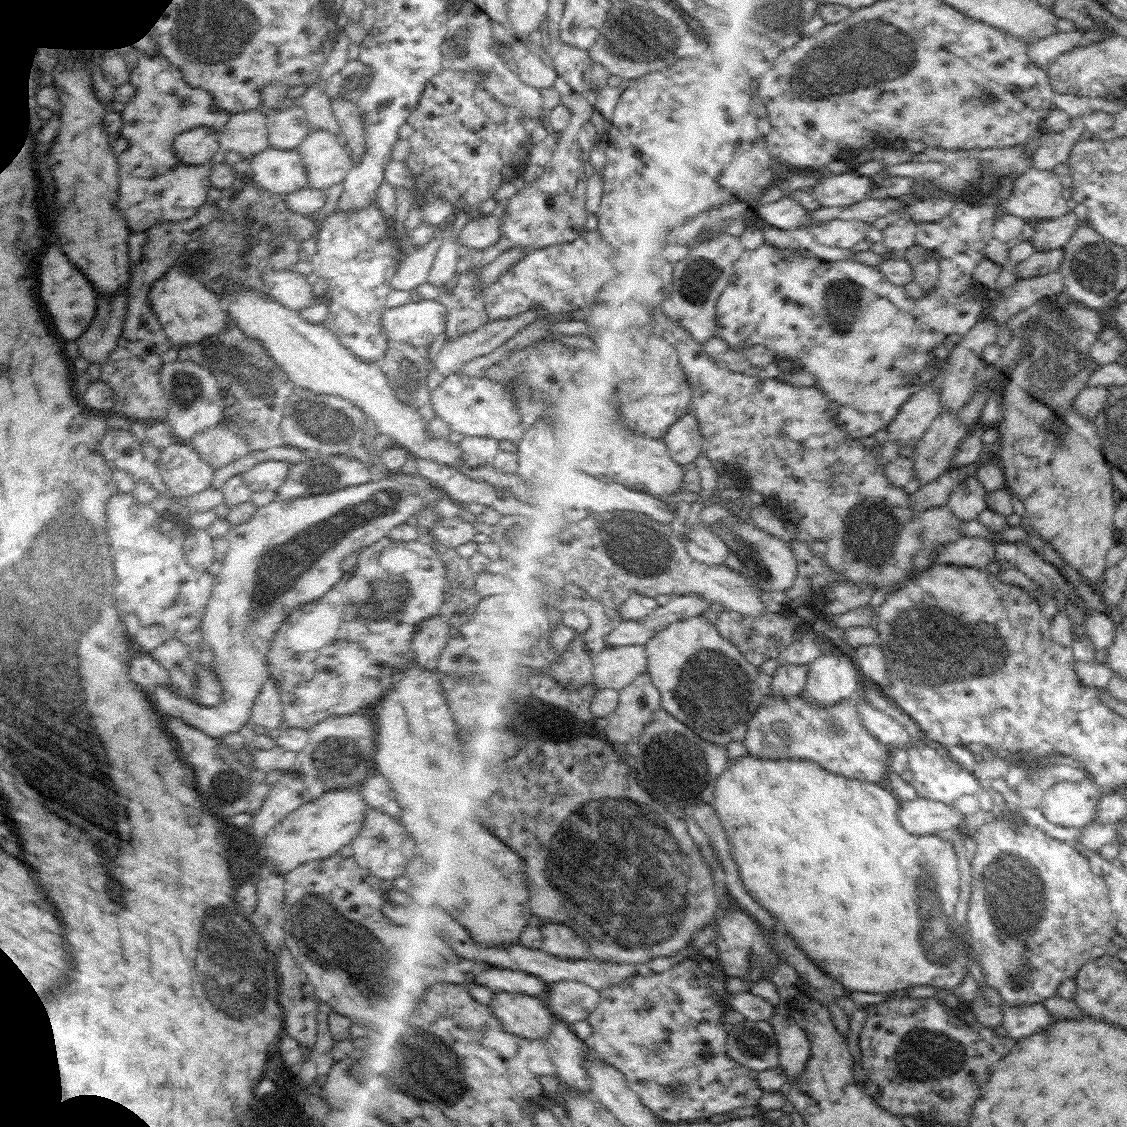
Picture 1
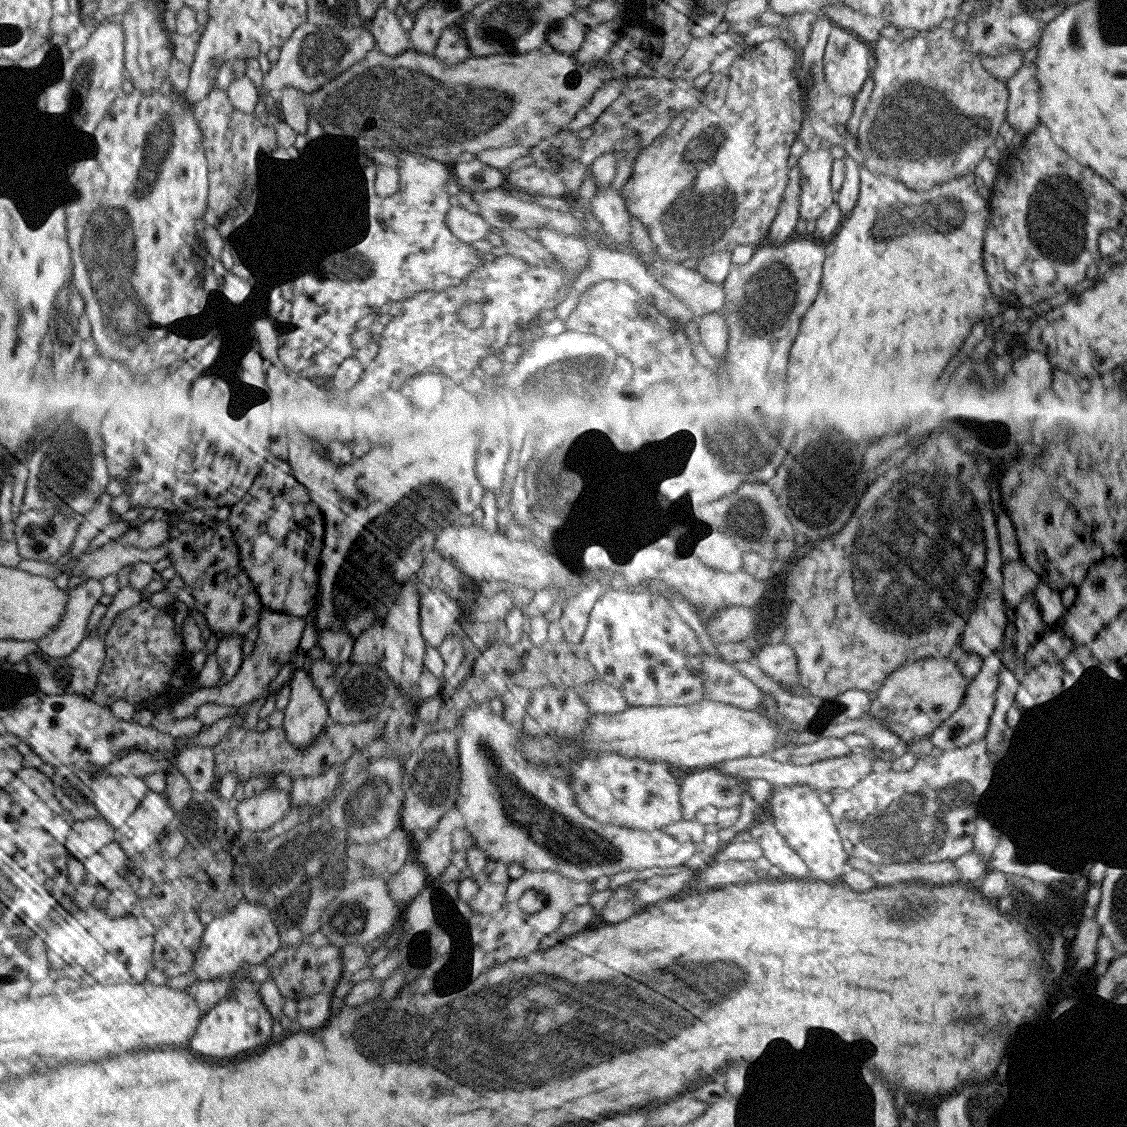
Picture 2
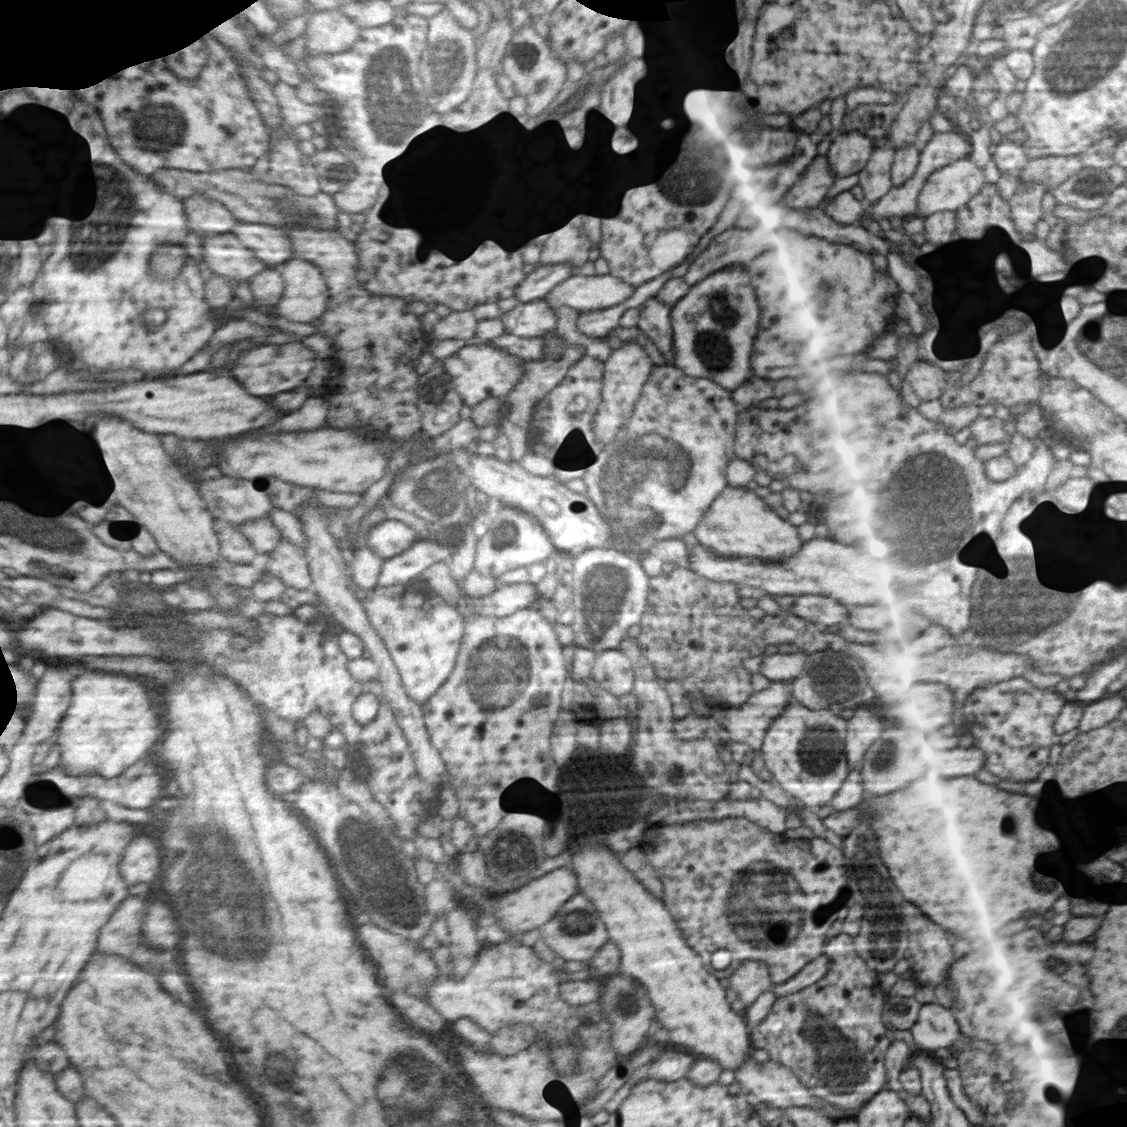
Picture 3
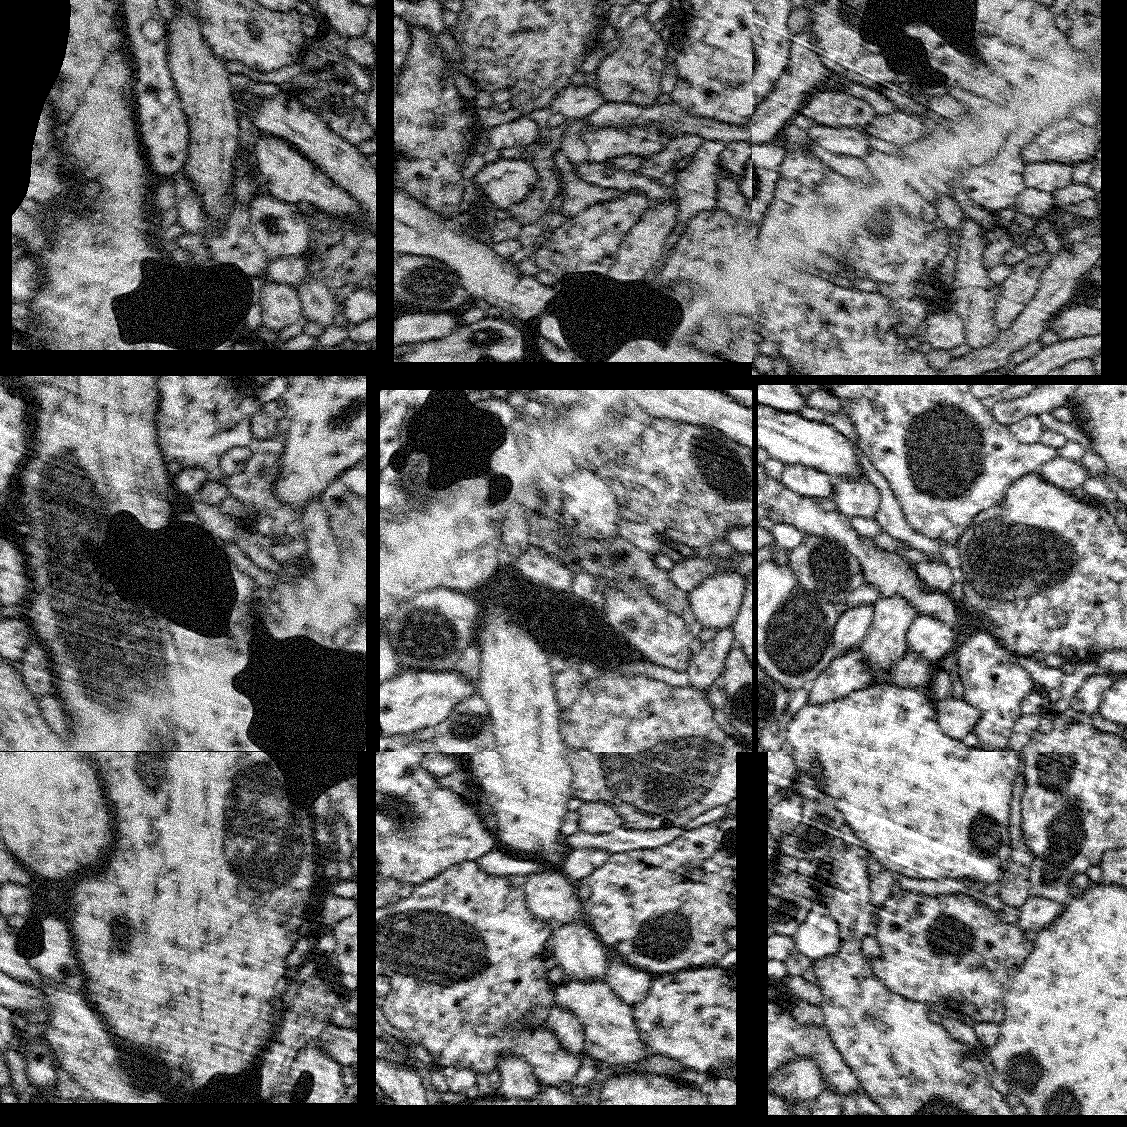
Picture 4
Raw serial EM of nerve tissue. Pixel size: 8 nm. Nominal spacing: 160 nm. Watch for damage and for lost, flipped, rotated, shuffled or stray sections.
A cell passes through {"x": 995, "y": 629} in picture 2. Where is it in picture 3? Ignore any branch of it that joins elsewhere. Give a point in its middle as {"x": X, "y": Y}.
{"x": 751, "y": 980}

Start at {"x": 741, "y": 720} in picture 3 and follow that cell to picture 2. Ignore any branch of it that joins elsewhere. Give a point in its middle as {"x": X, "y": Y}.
{"x": 713, "y": 546}

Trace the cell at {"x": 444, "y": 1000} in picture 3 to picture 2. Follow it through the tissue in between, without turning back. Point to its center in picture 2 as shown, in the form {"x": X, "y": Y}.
{"x": 897, "y": 817}

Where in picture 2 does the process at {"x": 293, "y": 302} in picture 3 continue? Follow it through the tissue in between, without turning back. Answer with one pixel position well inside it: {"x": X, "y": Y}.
{"x": 119, "y": 795}

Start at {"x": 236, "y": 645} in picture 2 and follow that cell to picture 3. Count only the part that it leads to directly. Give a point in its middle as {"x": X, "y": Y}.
{"x": 536, "y": 286}

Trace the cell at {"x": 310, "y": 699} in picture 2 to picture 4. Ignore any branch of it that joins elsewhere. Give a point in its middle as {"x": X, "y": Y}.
{"x": 506, "y": 182}

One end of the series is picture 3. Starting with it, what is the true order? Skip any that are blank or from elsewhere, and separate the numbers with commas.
3, 4, 1, 2

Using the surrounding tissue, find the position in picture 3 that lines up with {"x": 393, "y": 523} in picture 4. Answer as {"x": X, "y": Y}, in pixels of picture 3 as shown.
{"x": 471, "y": 738}

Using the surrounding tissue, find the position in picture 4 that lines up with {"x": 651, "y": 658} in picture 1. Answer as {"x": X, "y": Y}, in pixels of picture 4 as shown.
{"x": 741, "y": 603}

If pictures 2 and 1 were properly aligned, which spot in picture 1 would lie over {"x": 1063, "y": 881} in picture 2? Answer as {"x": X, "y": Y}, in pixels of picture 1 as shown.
{"x": 290, "y": 1123}

